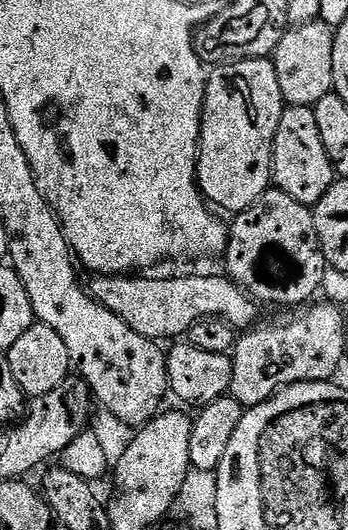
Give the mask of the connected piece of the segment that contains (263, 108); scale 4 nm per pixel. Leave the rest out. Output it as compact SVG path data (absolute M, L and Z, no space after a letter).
M270 57L240 58L216 65L210 71L207 95L203 101L203 123L199 133L197 181L204 199L212 207L220 206L221 209L228 210L228 215L234 216L257 204L260 196L267 193L273 182L271 165L275 155L275 137L284 109L281 84L277 84L275 63Z

